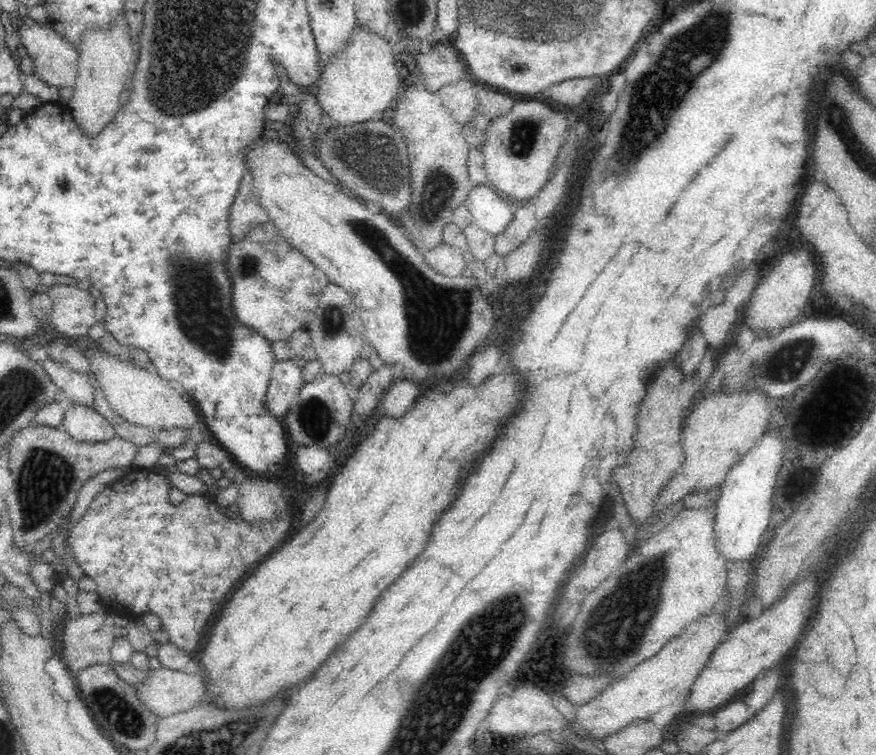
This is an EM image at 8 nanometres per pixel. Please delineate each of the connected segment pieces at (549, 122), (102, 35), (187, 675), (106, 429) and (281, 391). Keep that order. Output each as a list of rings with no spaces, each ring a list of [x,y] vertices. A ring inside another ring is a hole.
[[[536,97],[515,99],[512,110],[504,116],[492,119],[486,129],[486,138],[481,151],[485,158],[487,184],[511,196],[511,203],[514,205],[518,205],[521,200],[534,197],[548,180],[550,167],[558,156],[560,139],[569,125],[568,117],[568,112],[550,109],[546,104],[539,102]]]
[[[123,12],[109,29],[87,30],[81,36],[78,51],[78,74],[73,97],[69,100],[69,110],[80,133],[86,135],[88,139],[95,139],[120,112],[120,94],[129,88],[134,70],[132,62],[135,55]]]
[[[160,667],[159,669],[149,670],[144,682],[136,685],[134,689],[136,689],[138,701],[160,720],[177,712],[191,709],[198,702],[204,700],[206,681],[196,667],[181,671]]]
[[[66,405],[61,430],[75,442],[104,443],[114,438],[115,428],[95,409],[84,405]]]
[[[290,359],[275,361],[265,405],[272,416],[286,416],[303,386],[303,370]]]

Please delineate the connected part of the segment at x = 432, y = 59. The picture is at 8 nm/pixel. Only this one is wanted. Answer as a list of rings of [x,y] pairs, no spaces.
[[[446,41],[433,43],[431,51],[416,56],[423,74],[421,78],[425,79],[425,87],[430,92],[437,93],[443,86],[471,78],[467,64],[458,57]]]

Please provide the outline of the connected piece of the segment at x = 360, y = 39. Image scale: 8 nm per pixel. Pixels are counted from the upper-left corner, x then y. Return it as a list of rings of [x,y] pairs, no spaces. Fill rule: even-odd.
[[[355,24],[347,45],[323,68],[316,98],[324,113],[340,126],[354,126],[382,116],[390,108],[400,80],[392,52],[386,39]]]

